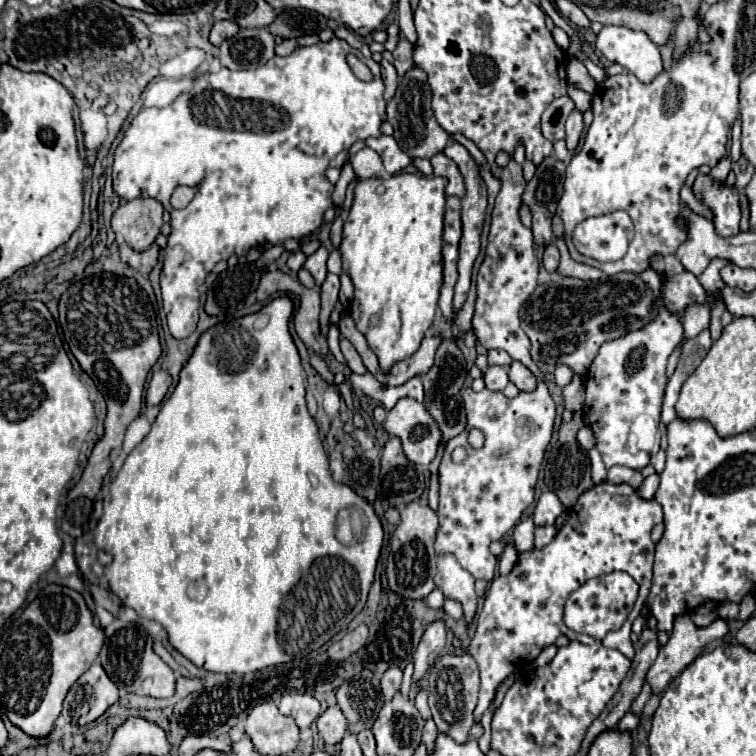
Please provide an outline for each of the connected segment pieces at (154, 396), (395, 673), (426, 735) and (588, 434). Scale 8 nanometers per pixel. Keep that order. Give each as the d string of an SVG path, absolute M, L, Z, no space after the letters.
M157 370L157 372L153 372L153 378L151 378L149 390L147 390L147 404L149 404L149 406L159 404L159 402L163 400L163 396L167 394L171 382L173 382L173 378L171 378L171 374L169 374L167 370Z
M389 668L383 678L381 678L381 690L383 690L383 696L385 700L391 700L391 696L395 696L401 688L401 678L403 678L403 672L401 668Z
M427 720L425 728L423 728L423 744L427 748L427 754L435 752L435 740L437 740L437 728L433 720Z
M583 426L583 428L577 432L577 442L579 442L585 450L591 450L591 448L595 446L595 436L593 436L593 432L591 432L587 426Z

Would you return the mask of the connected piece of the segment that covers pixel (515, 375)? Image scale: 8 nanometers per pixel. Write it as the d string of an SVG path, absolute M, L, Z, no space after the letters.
M513 362L511 368L509 368L509 380L519 388L519 390L525 390L525 392L533 392L537 388L537 378L531 374L531 370L527 370L521 362Z

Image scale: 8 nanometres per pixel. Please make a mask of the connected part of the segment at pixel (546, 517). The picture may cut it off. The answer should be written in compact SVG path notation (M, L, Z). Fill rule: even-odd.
M543 492L535 510L533 510L533 522L535 526L553 526L555 518L565 512L563 504L553 492Z

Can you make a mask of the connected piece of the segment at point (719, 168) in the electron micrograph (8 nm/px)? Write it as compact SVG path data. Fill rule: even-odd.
M725 156L725 158L711 170L711 176L713 176L715 184L721 184L721 182L725 180L725 176L729 174L729 170L731 170L731 158Z

